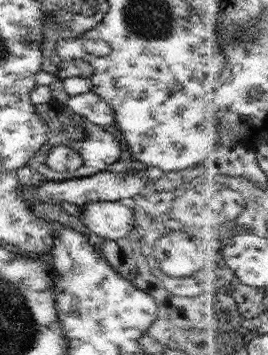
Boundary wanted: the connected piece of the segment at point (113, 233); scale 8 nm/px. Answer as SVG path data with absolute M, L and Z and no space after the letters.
M98 200L78 207L81 222L92 236L112 241L122 239L129 231L134 230L134 210L119 200L113 202Z

